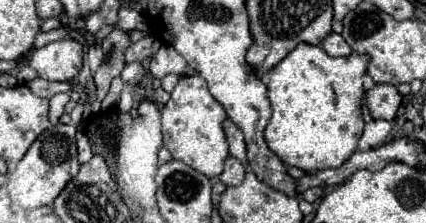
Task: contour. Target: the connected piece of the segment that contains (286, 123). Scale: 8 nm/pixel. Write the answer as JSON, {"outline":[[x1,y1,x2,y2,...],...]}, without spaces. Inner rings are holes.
{"outline":[[300,43,288,53,272,71,268,79,268,97,272,103,272,119,264,129,268,147,290,167,298,167,306,173,316,173,330,167,340,167,358,147,362,135,362,75,366,73,370,57,364,53,352,53,350,57,330,57,322,47]]}

